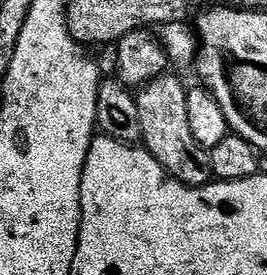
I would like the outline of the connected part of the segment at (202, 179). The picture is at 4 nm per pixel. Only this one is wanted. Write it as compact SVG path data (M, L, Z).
M167 73L156 77L137 92L142 143L172 178L189 187L202 187L214 179L212 161L209 150L202 147L192 133L191 122L188 121L187 90L187 84L182 84L173 73Z

